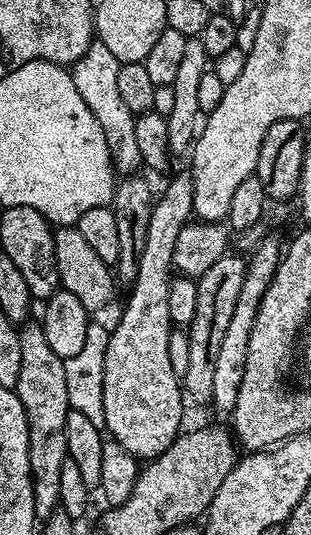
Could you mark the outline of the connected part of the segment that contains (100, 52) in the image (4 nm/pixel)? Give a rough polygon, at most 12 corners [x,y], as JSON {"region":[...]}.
{"region":[[93,41],[70,70],[106,133],[113,168],[141,166],[119,59]]}

